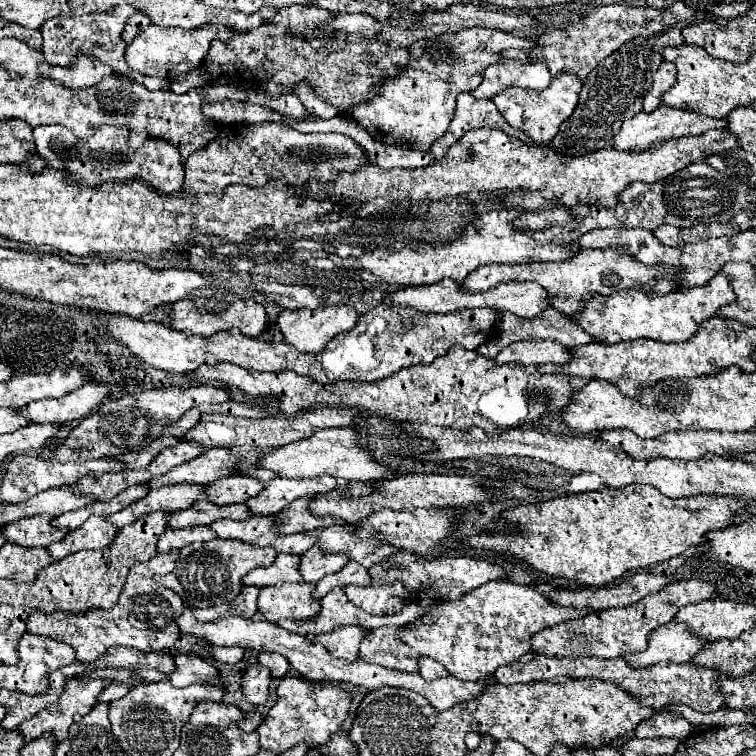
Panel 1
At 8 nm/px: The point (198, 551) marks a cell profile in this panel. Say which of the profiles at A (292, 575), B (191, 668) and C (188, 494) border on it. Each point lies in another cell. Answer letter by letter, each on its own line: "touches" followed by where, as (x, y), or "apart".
A: touches (256, 568)
B: apart
C: apart

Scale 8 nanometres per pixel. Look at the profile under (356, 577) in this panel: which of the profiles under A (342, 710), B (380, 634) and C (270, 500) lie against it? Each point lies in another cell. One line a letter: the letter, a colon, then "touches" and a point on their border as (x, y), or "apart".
A: apart
B: apart
C: apart

